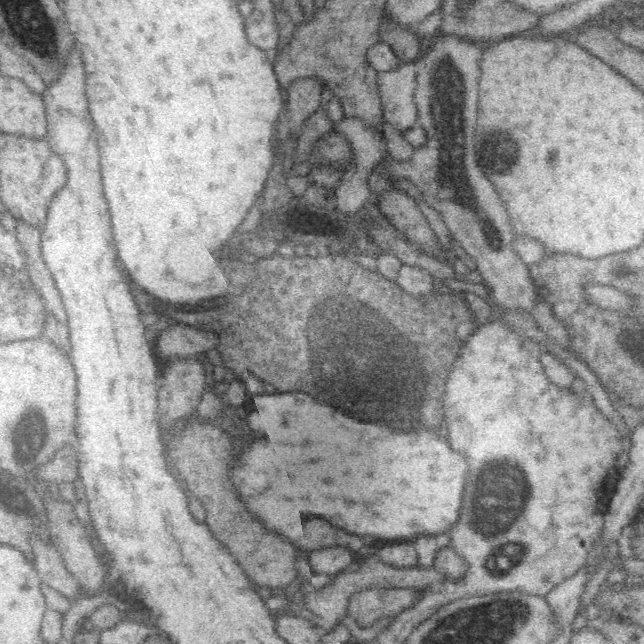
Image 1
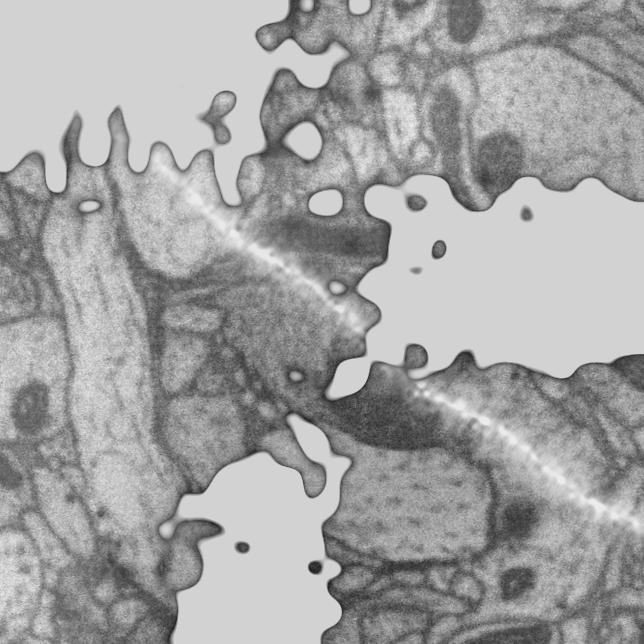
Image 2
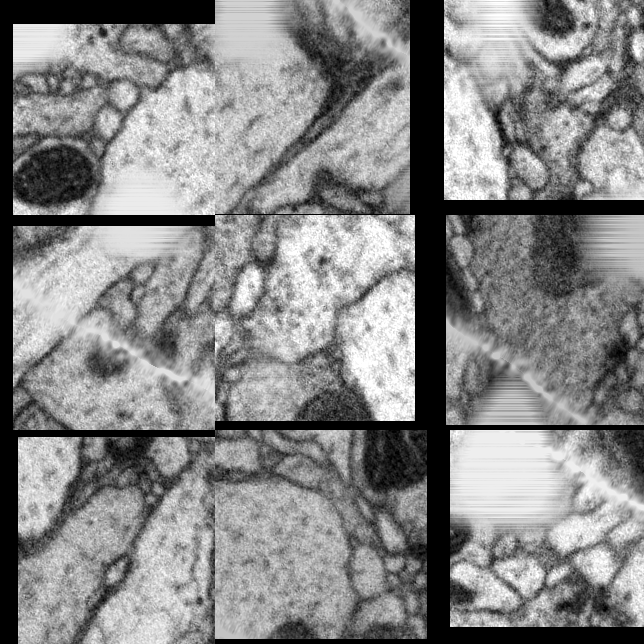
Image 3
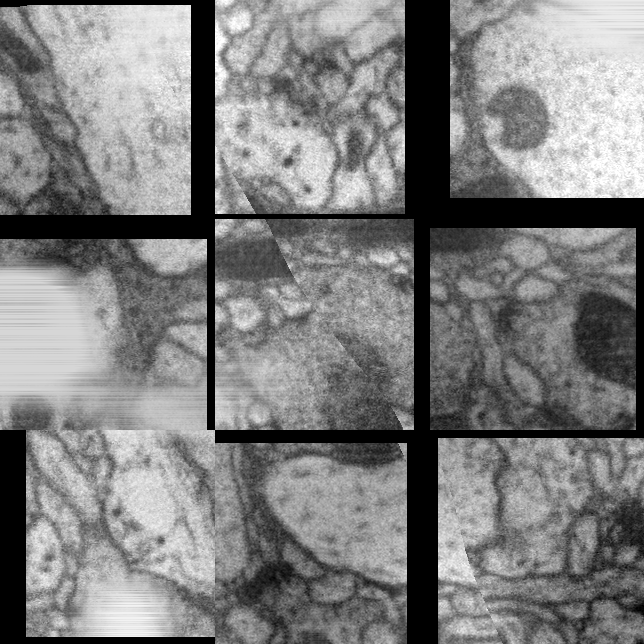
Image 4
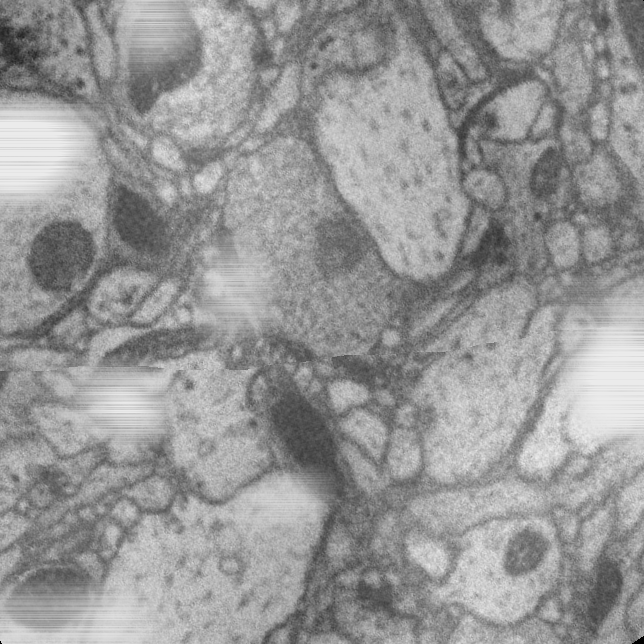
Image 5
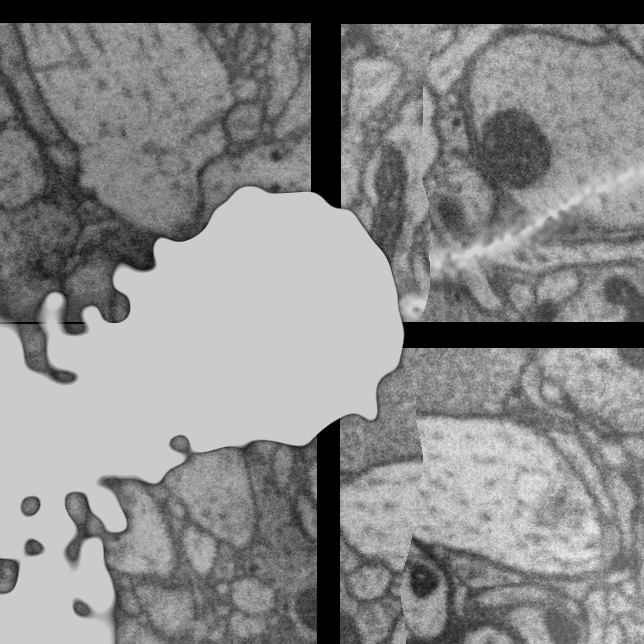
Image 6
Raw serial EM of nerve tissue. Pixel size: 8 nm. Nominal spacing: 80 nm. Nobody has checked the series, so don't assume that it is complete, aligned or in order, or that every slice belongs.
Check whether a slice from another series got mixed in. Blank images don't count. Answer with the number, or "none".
none

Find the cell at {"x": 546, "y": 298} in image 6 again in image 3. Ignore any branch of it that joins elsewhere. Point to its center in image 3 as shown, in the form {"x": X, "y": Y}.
{"x": 392, "y": 538}

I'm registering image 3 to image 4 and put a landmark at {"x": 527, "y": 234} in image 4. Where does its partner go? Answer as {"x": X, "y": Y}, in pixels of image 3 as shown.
{"x": 346, "y": 579}

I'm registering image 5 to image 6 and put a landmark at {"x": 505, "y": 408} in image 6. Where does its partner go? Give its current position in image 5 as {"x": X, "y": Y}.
{"x": 297, "y": 145}

